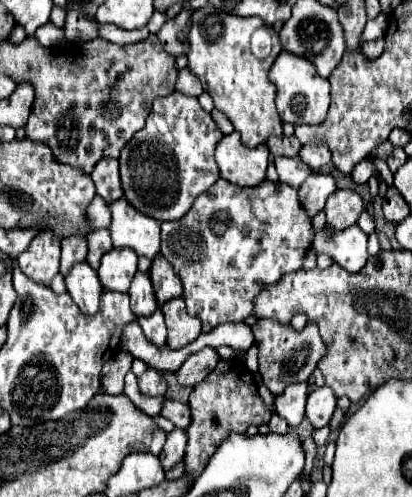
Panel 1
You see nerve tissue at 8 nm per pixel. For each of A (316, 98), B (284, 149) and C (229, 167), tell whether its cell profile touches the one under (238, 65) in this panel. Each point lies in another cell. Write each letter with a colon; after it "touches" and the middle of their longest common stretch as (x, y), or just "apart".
A: touches (274, 101)
B: touches (272, 136)
C: touches (244, 142)

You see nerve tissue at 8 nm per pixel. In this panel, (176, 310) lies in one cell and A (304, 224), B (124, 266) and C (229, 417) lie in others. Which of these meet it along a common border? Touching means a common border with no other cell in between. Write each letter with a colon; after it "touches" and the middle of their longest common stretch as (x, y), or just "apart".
A: touches (189, 313)
B: apart
C: apart

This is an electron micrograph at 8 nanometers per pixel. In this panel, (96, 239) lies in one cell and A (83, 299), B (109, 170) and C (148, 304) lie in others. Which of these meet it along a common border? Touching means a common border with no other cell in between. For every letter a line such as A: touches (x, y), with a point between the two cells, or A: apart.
A: touches (90, 266)
B: apart
C: apart

